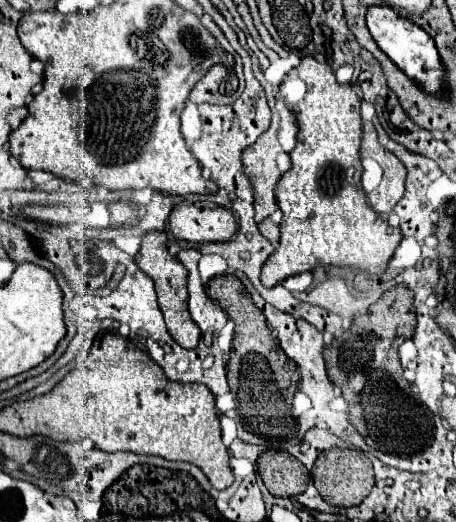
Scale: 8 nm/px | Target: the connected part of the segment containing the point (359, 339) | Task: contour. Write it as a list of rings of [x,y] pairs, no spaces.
[[[404,285],[388,289],[364,315],[358,315],[352,325],[324,347],[328,377],[342,389],[350,405],[350,421],[366,437],[368,447],[412,457],[426,451],[434,441],[434,415],[424,409],[412,393],[412,385],[404,379],[398,347],[414,335],[416,311],[414,295]]]

